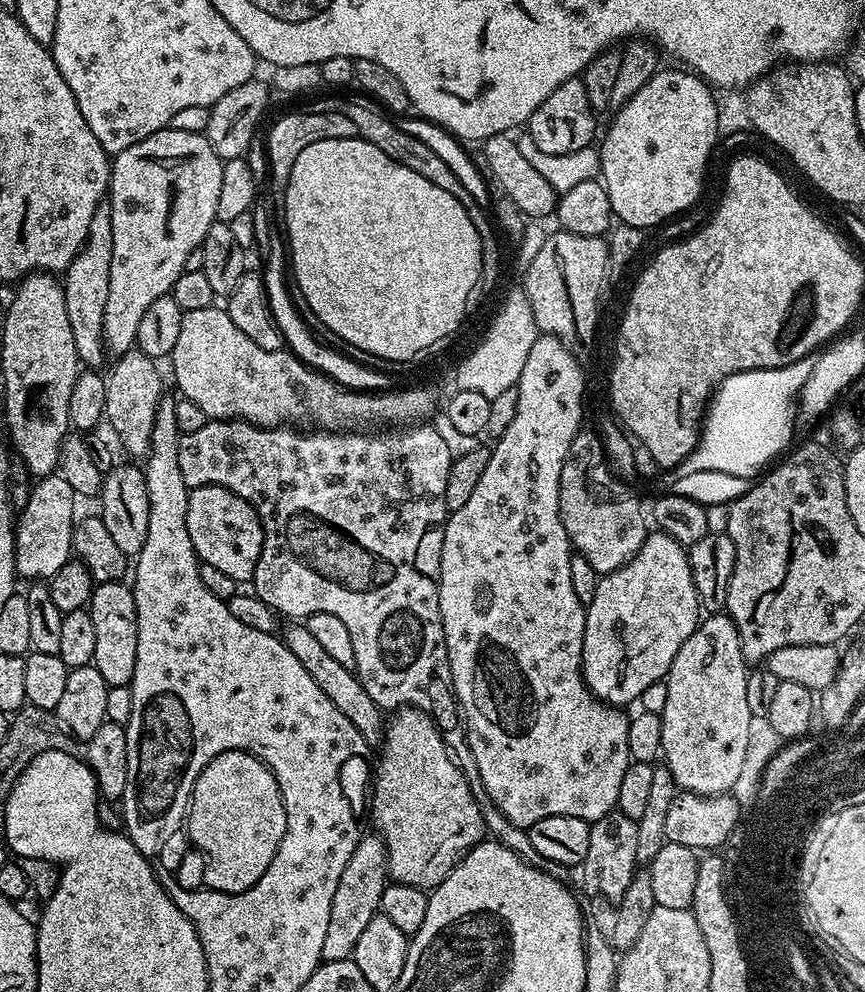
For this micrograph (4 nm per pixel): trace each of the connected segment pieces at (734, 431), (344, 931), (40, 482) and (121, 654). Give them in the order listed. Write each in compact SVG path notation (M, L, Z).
M798 361L785 367L728 376L707 405L695 450L678 467L661 475L663 489L671 490L679 479L699 471L755 477L762 470L760 468L793 443L791 440L804 417L804 390L796 388L804 384L808 368L812 368L812 364Z
M361 835L354 854L350 854L350 862L346 862L346 870L342 870L342 878L338 878L338 890L334 890L334 902L330 902L330 923L326 925L321 961L349 959L362 930L381 911L380 899L390 880L388 848L379 835L371 835Z
M60 474L39 477L31 485L28 493L28 501L24 508L19 509L18 519L14 524L16 534L16 574L17 577L28 579L28 582L48 582L53 576L58 575L62 569L73 559L72 540L74 544L74 532L72 536L72 519L76 516L76 502L78 495L66 478Z
M115 578L105 579L92 589L90 611L94 618L94 658L92 664L102 674L109 688L129 687L134 678L134 662L138 658L136 633L136 607L134 594L127 583L119 584Z

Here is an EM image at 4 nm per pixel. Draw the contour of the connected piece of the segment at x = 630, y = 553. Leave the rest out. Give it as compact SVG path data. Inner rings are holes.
M596 438L584 439L575 440L564 459L558 486L560 517L573 549L586 558L586 562L590 562L598 574L607 574L616 572L636 555L650 535L650 524L645 509L643 512L636 500L599 500L592 496L588 489L588 452L599 453L602 444Z

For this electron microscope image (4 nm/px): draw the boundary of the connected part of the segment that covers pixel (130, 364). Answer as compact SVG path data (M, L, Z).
M133 350L115 357L112 373L106 376L106 424L116 431L120 444L132 456L147 457L154 414L162 399L160 393L160 372L156 369L157 361L145 352Z

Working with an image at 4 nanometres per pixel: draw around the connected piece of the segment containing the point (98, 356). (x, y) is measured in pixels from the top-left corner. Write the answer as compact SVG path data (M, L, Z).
M101 202L90 222L88 241L84 243L80 253L70 262L67 272L62 276L66 318L70 318L70 330L74 334L74 350L81 365L88 370L103 369L104 360L106 361L102 320L106 318L106 294L110 294L110 258L113 246L112 206L111 203Z

